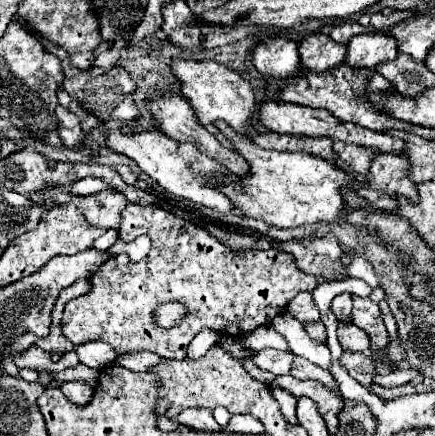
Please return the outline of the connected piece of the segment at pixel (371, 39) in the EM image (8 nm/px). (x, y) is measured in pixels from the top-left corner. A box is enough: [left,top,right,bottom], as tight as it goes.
[346,35,398,69]

